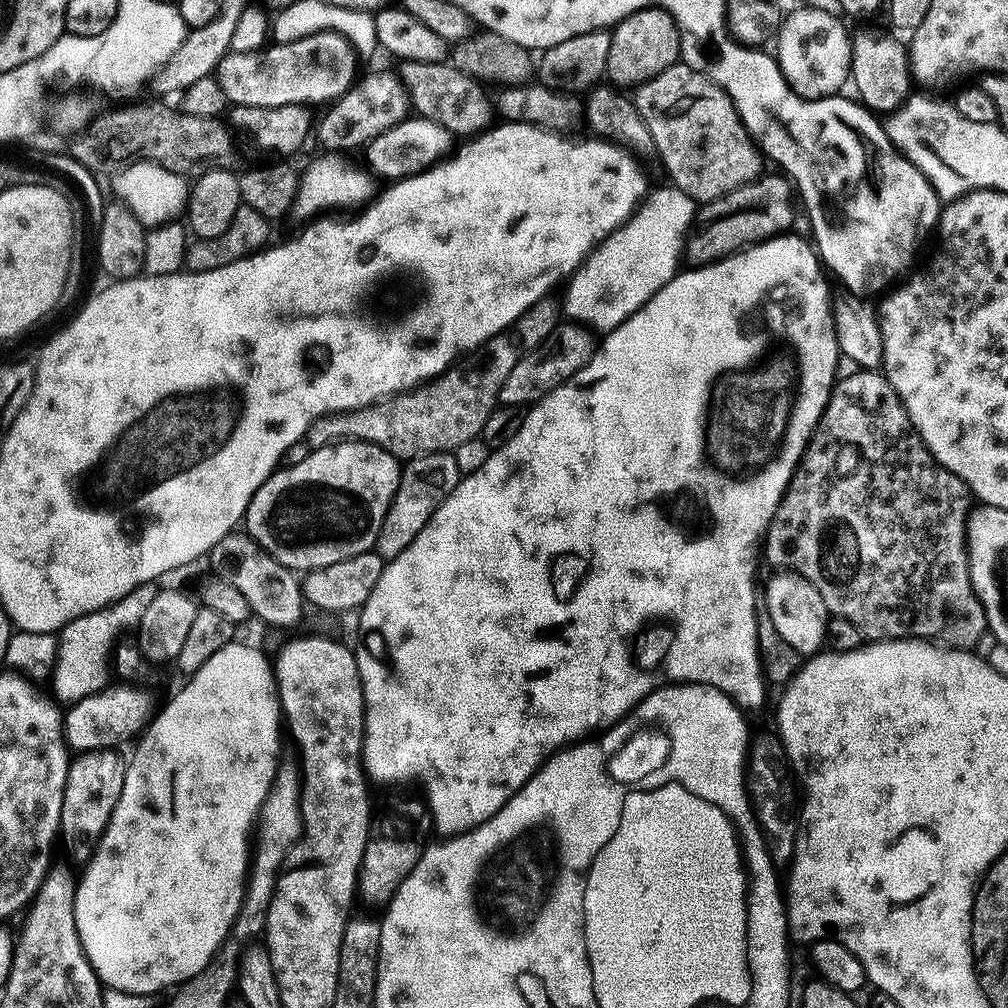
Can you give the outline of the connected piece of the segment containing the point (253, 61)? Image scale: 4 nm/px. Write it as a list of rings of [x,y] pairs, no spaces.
[[[334,31],[315,32],[312,36],[302,38],[298,42],[289,44],[273,43],[274,46],[265,47],[255,52],[234,52],[229,51],[219,57],[214,75],[222,90],[225,101],[229,105],[241,108],[277,108],[286,104],[303,104],[308,100],[316,102],[335,102],[352,87],[357,79],[357,72],[346,71],[341,63],[342,54],[338,49],[347,45],[347,37]]]

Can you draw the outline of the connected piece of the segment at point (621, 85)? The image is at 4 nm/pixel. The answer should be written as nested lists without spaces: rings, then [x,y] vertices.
[[[644,8],[627,16],[611,31],[610,54],[607,55],[607,81],[617,89],[636,88],[677,63],[682,52],[682,34],[668,12]]]

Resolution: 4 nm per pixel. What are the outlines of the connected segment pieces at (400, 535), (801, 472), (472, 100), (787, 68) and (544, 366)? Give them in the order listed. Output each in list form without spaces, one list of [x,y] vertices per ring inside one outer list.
[[[435,452],[425,456],[415,456],[401,467],[398,490],[386,510],[386,518],[382,518],[382,526],[378,530],[375,551],[384,561],[393,560],[430,522],[434,510],[446,502],[446,498],[455,490],[462,479],[462,473],[458,470],[458,462],[455,455],[450,452]]]
[[[861,370],[848,378],[837,379],[832,385],[832,393],[816,429],[808,439],[808,445],[796,465],[796,473],[788,488],[782,494],[778,506],[774,510],[774,518],[770,522],[768,532],[762,541],[762,556],[769,560],[776,570],[792,570],[799,572],[822,594],[822,602],[826,602],[832,616],[842,616],[854,622],[861,637],[869,641],[898,640],[901,638],[938,638],[944,646],[975,649],[976,643],[988,632],[988,619],[984,607],[972,585],[968,569],[966,551],[966,529],[970,511],[970,493],[962,478],[958,478],[950,470],[946,470],[932,457],[930,450],[924,447],[916,428],[906,414],[904,404],[898,394],[890,386],[880,370]]]
[[[413,60],[403,61],[398,68],[399,75],[409,90],[409,97],[413,109],[423,119],[436,120],[443,128],[451,132],[452,135],[463,138],[479,135],[491,125],[492,110],[494,114],[494,106],[490,104],[489,98],[486,96],[485,87],[472,77],[462,74],[461,71],[453,67],[449,63],[418,63]]]
[[[805,6],[797,12],[792,12],[783,17],[780,31],[775,37],[776,52],[775,59],[780,65],[780,71],[784,73],[790,87],[799,96],[809,100],[819,100],[821,96],[830,96],[841,91],[840,88],[849,79],[852,70],[852,42],[849,29],[844,29],[844,24],[840,21],[839,15],[827,12],[821,8]]]
[[[580,322],[557,324],[555,330],[537,348],[525,351],[517,359],[514,370],[510,370],[506,382],[502,382],[499,403],[531,406],[541,400],[551,388],[568,383],[568,379],[578,374],[578,370],[582,370],[582,366],[586,366],[595,354],[598,340],[592,335],[593,329]]]

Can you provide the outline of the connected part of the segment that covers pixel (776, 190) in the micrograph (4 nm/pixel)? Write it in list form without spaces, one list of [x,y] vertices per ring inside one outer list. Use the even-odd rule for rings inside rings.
[[[764,174],[759,179],[726,193],[725,196],[705,203],[697,211],[684,241],[683,259],[689,260],[689,265],[692,266],[714,264],[725,256],[732,256],[738,251],[751,248],[754,244],[787,233],[792,224],[794,194],[789,181],[783,175],[780,176]]]

